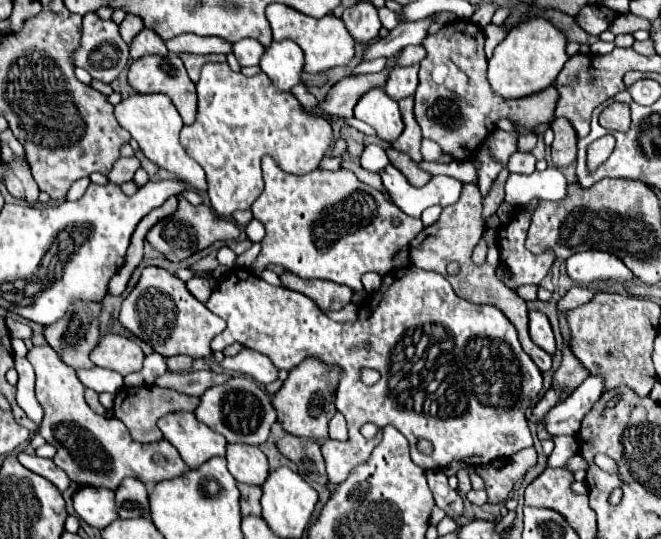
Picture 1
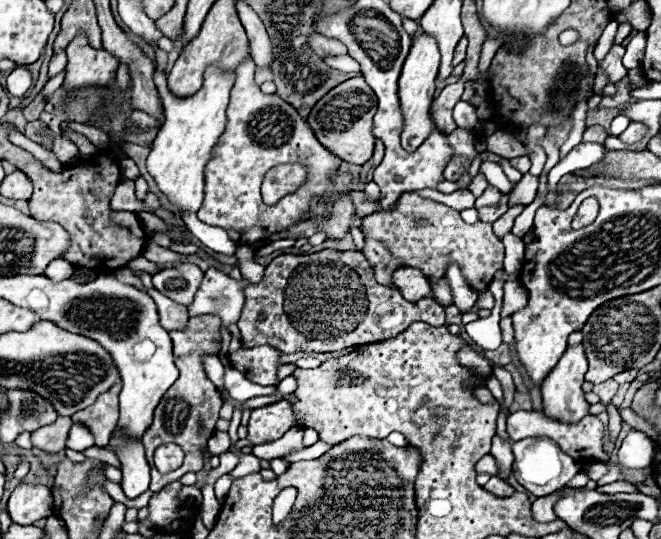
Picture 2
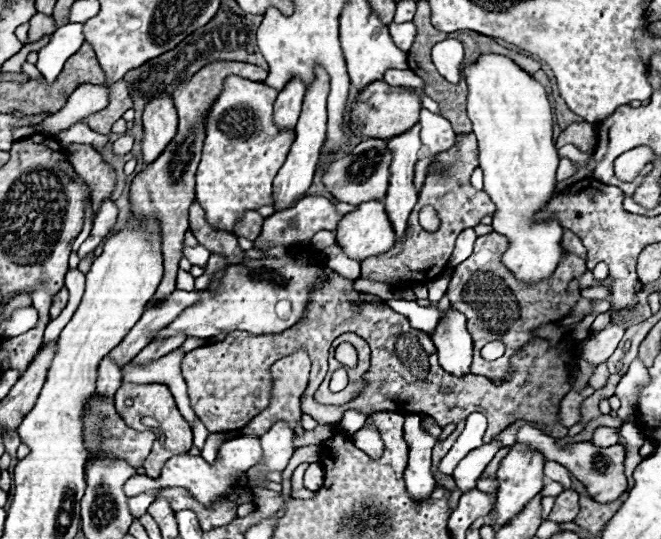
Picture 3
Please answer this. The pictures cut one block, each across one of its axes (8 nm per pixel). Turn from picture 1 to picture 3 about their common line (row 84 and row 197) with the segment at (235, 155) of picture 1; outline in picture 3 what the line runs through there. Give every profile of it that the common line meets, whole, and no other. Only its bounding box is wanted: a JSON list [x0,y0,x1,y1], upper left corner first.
[196,76,294,232]

